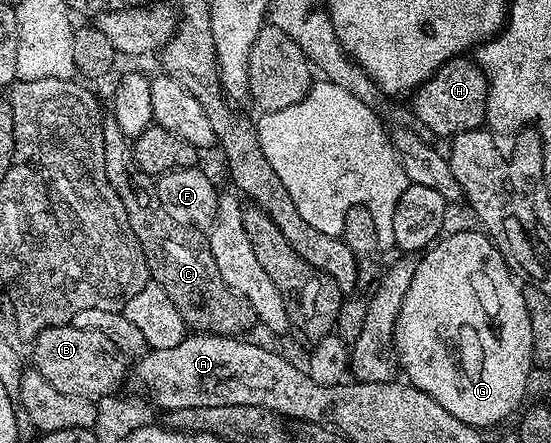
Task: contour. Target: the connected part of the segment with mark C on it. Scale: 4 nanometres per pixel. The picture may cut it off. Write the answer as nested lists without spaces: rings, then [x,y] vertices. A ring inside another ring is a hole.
[[[112,116],[103,117],[102,139],[106,175],[124,204],[124,212],[128,212],[128,224],[142,245],[151,279],[162,286],[164,292],[168,292],[172,304],[176,304],[191,331],[245,335],[245,330],[256,326],[258,317],[244,296],[232,292],[232,288],[224,284],[224,276],[220,276],[220,268],[216,268],[216,260],[212,260],[209,241],[203,235],[201,238],[197,229],[172,220],[172,216],[164,212],[155,179],[136,164],[131,143],[120,132],[120,124],[116,124]]]

